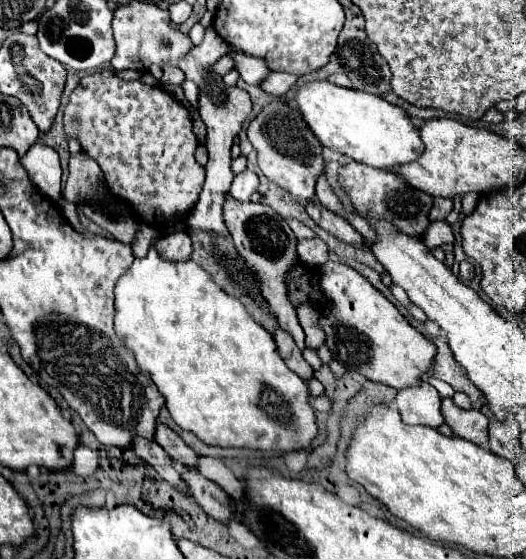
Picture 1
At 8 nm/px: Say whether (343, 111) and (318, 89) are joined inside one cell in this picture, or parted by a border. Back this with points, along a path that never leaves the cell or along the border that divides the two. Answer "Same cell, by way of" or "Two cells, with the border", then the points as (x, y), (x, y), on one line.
Same cell, by way of (330, 99)

